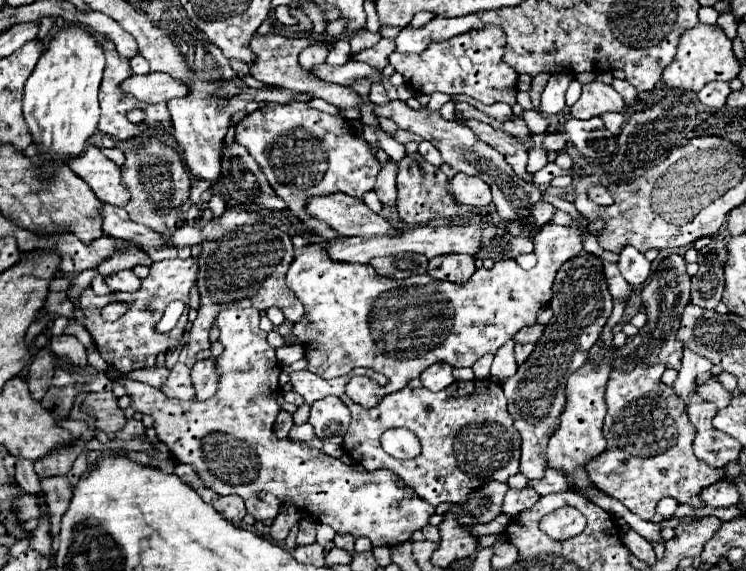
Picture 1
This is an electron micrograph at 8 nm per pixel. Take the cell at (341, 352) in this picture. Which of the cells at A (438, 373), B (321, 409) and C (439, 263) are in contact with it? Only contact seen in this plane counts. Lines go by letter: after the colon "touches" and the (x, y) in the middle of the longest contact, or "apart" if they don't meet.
A: touches (435, 363)
B: apart
C: touches (451, 281)

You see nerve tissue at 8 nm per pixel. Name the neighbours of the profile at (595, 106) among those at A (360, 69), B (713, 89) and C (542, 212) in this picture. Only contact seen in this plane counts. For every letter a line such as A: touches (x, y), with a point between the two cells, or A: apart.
A: apart
B: apart
C: apart

